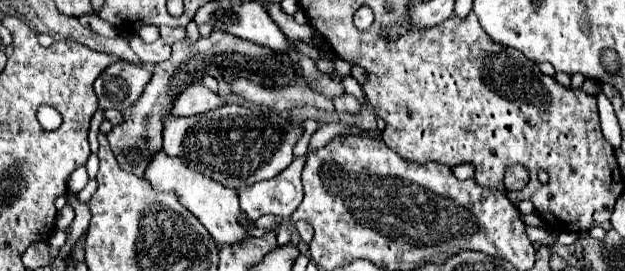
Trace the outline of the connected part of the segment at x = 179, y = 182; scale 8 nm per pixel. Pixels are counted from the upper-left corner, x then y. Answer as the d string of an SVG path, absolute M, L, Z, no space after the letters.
M158 151L152 155L150 163L146 165L144 171L146 181L150 181L150 185L164 193L164 191L172 191L176 193L178 201L198 217L198 221L210 231L210 235L214 237L214 241L218 245L226 245L226 243L238 243L242 239L246 239L246 231L238 225L236 215L240 211L238 205L238 195L234 189L226 189L220 183L214 183L214 179L204 177L198 171L190 171L190 167L186 167L186 163L182 163L182 159L170 157L164 151Z

